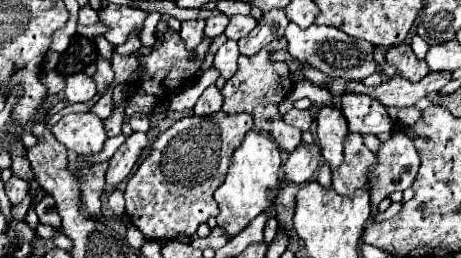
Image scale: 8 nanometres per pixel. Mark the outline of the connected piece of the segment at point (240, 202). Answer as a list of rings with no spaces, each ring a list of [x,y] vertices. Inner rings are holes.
[[[255,130],[247,132],[243,144],[235,150],[227,178],[221,188],[215,190],[215,200],[221,208],[217,216],[217,224],[229,234],[229,238],[237,236],[257,214],[273,206],[273,200],[269,198],[269,190],[277,190],[279,180],[279,166],[281,166],[281,150],[279,146]]]

